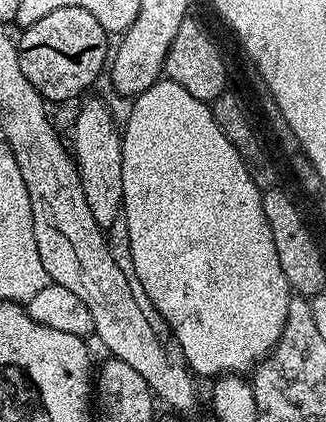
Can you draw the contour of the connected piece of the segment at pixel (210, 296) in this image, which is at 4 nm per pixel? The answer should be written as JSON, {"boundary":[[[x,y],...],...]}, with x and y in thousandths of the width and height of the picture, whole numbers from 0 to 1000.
{"boundary":[[[497,185],[463,211],[405,237],[396,280],[380,284],[371,322],[371,360],[377,363],[377,514],[396,545],[402,616],[411,621],[414,656],[426,661],[439,687],[460,706],[463,723],[494,746],[515,791],[543,801],[543,822],[555,829],[552,848],[574,863],[595,891],[721,889],[773,882],[776,872],[834,832],[868,789],[868,770],[880,761],[880,732],[893,706],[893,682],[868,647],[868,628],[856,628],[856,600],[844,600],[844,562],[831,562],[831,533],[807,505],[804,457],[764,415],[739,365],[709,344],[709,334],[672,306],[644,246],[617,235],[586,230],[561,201],[537,201],[518,185]]]}

